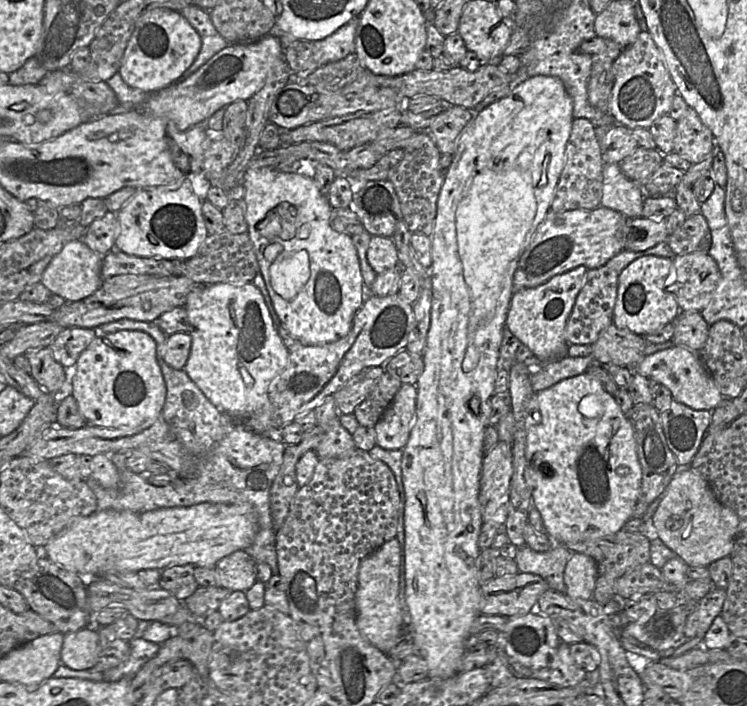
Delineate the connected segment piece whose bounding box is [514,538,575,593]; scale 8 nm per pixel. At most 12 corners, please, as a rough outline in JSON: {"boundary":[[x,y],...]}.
{"boundary":[[549,539],[550,550],[523,545],[519,572],[538,575],[564,593],[564,570],[575,552]]}

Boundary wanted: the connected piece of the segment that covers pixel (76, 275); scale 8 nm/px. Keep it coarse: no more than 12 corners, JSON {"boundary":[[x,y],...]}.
{"boundary":[[83,239],[52,258],[41,283],[67,302],[101,287],[102,257]]}

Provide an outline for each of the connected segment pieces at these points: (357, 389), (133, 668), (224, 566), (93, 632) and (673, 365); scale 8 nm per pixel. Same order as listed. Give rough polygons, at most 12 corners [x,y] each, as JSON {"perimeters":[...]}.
{"perimeters":[[[380,366],[364,368],[331,396],[339,413],[353,413],[374,389]],[[133,637],[129,658],[103,672],[103,681],[132,678],[156,655],[160,644]],[[248,550],[222,558],[214,587],[246,592],[257,581]],[[96,627],[63,636],[61,663],[92,668],[100,655]],[[673,345],[633,371],[712,411],[724,399],[699,351]]]}

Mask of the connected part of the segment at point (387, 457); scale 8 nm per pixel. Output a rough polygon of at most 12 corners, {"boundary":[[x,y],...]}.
{"boundary":[[375,445],[371,457],[384,462],[394,473],[399,491],[396,538],[403,551],[405,494],[402,482],[402,450]]}

